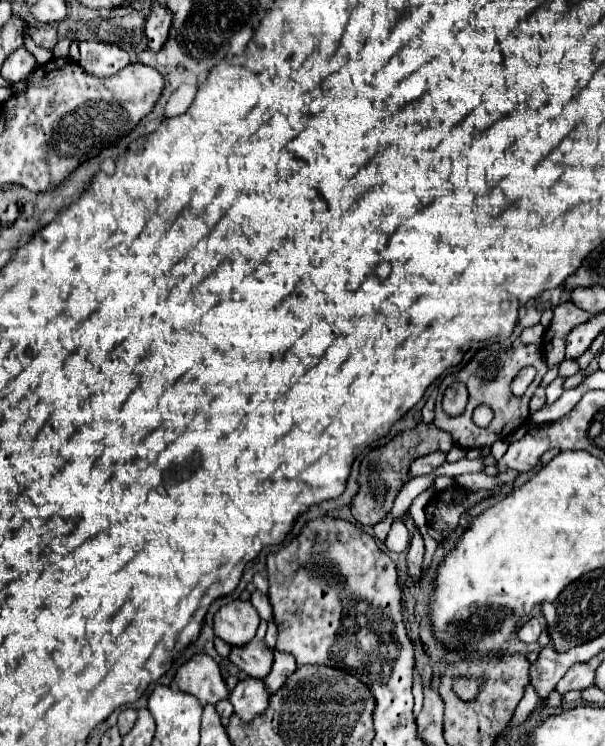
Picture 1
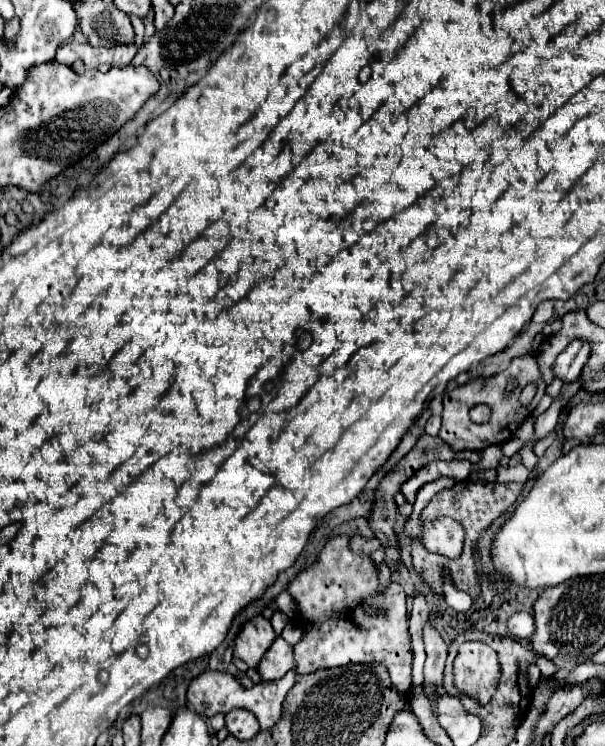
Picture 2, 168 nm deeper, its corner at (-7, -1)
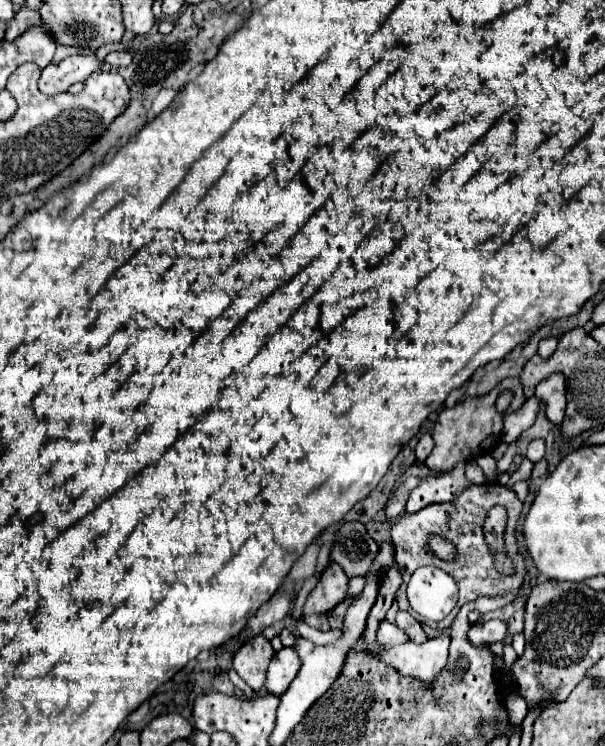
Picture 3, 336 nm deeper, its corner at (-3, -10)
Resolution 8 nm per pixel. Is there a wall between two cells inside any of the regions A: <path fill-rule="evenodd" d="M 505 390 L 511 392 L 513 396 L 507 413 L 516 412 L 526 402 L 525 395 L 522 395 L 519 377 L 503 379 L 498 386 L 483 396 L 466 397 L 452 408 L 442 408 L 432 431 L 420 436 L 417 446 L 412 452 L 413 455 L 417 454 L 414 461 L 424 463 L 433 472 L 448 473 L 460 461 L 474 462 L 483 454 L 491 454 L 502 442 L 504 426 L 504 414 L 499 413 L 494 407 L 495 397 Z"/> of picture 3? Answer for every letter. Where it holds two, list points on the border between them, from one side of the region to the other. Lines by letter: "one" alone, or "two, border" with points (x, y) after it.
A: two, border (429, 432), (433, 444), (424, 462)

